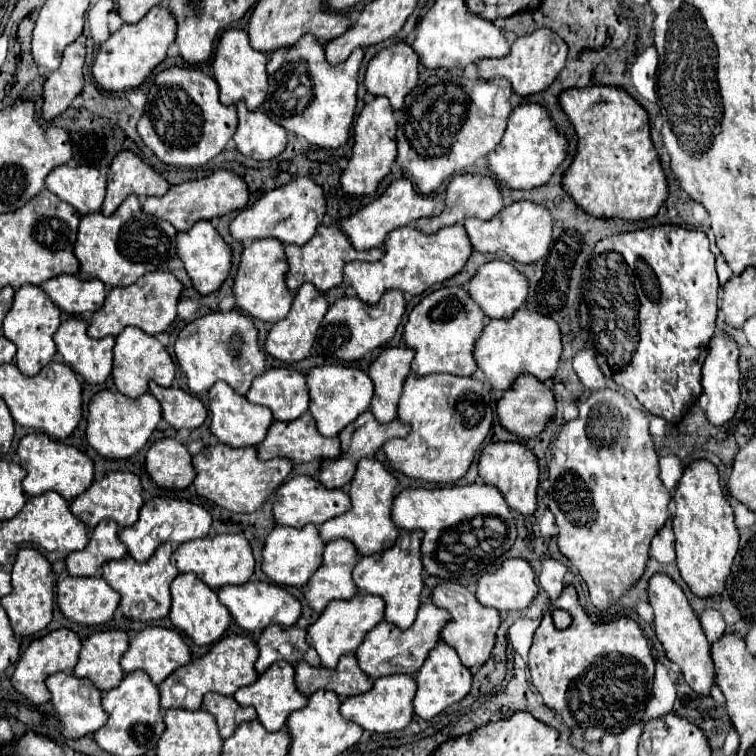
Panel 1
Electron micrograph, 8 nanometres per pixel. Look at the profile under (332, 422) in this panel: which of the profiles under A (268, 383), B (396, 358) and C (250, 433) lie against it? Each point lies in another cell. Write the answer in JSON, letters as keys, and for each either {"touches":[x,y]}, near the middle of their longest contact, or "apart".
{"A":{"touches":[308,392]},"B":{"touches":[373,386]},"C":"apart"}

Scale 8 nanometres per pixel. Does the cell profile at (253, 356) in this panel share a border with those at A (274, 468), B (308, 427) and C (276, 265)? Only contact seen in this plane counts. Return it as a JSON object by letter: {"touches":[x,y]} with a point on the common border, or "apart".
{"A":"apart","B":"apart","C":{"touches":[244,312]}}

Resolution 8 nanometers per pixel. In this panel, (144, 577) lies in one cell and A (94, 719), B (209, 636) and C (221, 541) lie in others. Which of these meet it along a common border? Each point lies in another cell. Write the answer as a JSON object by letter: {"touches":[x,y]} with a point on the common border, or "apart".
{"A":"apart","B":{"touches":[170,593]},"C":{"touches":[173,564]}}

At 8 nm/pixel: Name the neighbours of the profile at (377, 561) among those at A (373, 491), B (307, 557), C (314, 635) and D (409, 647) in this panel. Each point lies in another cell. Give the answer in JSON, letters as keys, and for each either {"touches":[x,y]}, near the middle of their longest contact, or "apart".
{"A":{"touches":[385,549]},"B":"apart","C":{"touches":[379,596]},"D":{"touches":[408,626]}}

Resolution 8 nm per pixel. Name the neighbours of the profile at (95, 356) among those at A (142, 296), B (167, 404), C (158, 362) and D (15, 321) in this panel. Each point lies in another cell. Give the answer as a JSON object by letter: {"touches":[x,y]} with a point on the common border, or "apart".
{"A":{"touches":[97,338]},"B":"apart","C":{"touches":[112,356]},"D":{"touches":[54,340]}}

